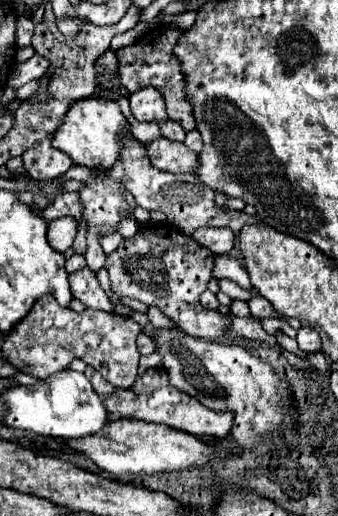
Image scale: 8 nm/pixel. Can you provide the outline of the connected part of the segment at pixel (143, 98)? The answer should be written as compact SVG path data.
M141 88L139 92L129 96L131 114L139 122L157 122L163 124L167 120L163 96L159 96L159 90L155 88Z

